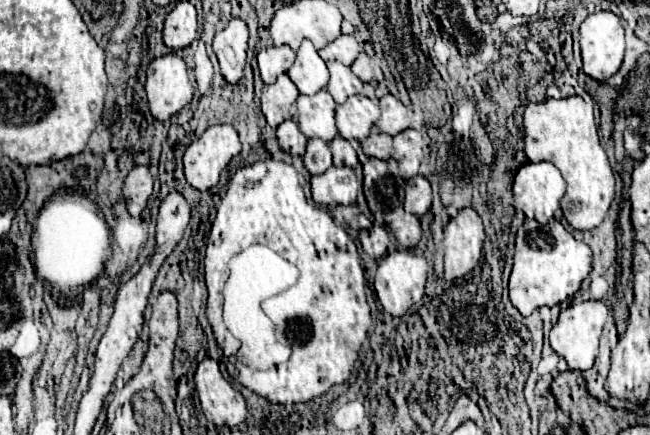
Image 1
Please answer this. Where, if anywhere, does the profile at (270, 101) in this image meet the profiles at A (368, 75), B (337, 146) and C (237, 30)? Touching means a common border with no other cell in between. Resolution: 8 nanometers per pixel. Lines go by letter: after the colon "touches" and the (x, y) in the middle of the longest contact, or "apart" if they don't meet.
A: apart
B: apart
C: apart

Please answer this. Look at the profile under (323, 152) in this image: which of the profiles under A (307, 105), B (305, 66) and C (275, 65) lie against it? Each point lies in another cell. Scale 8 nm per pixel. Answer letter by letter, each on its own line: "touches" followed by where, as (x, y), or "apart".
A: touches (320, 139)
B: apart
C: apart

